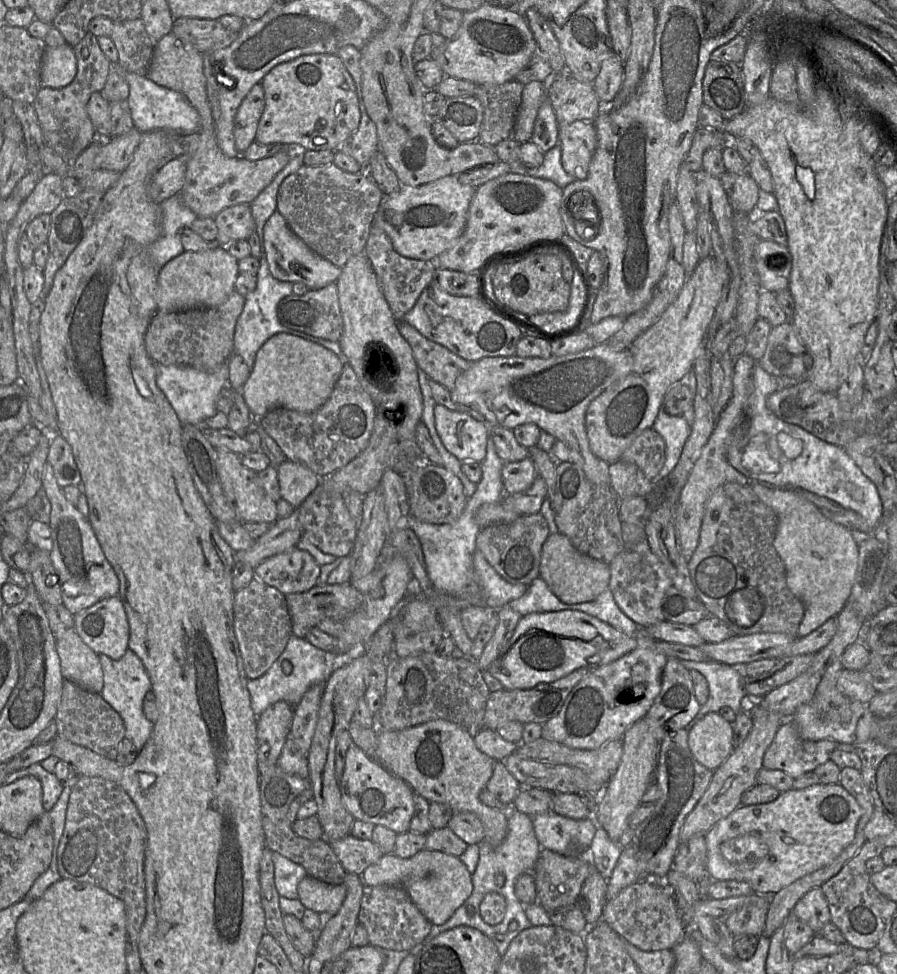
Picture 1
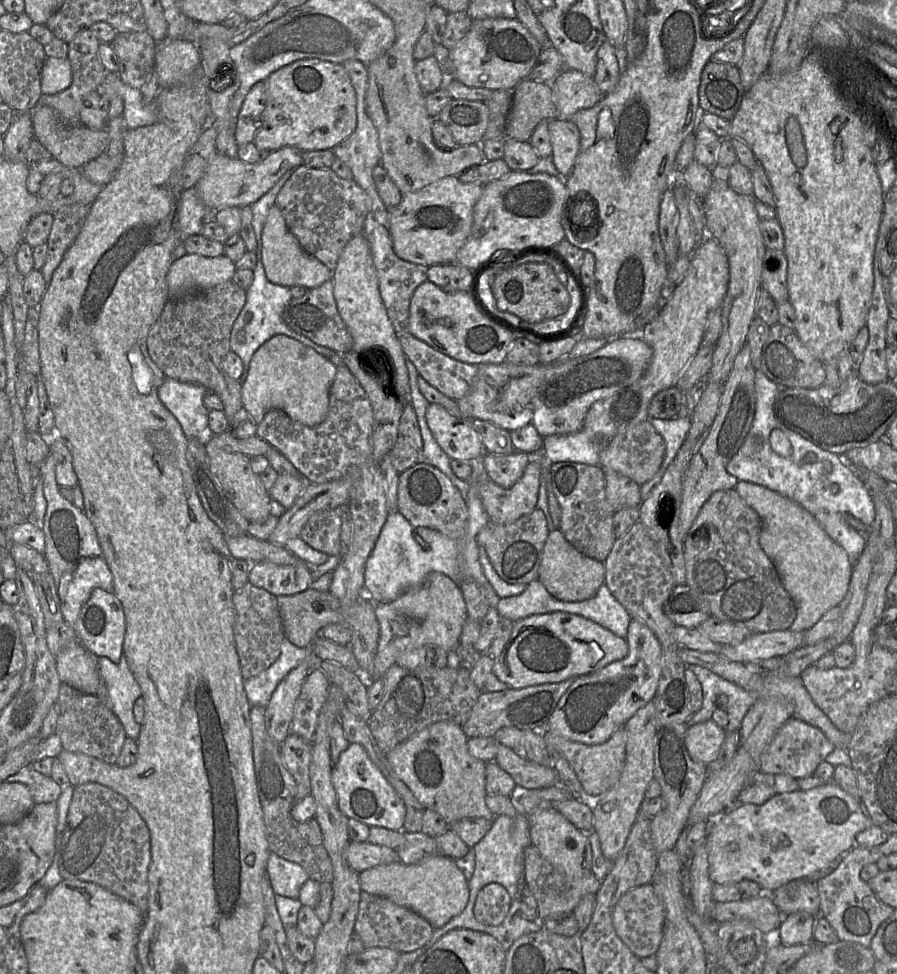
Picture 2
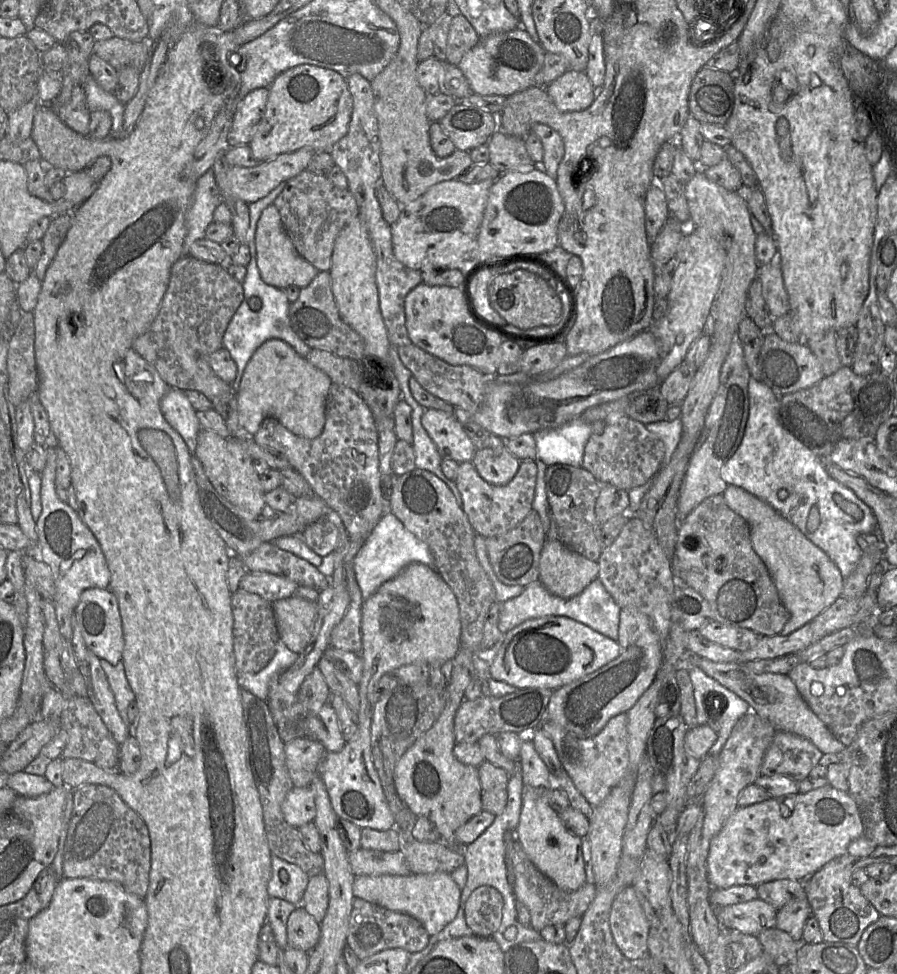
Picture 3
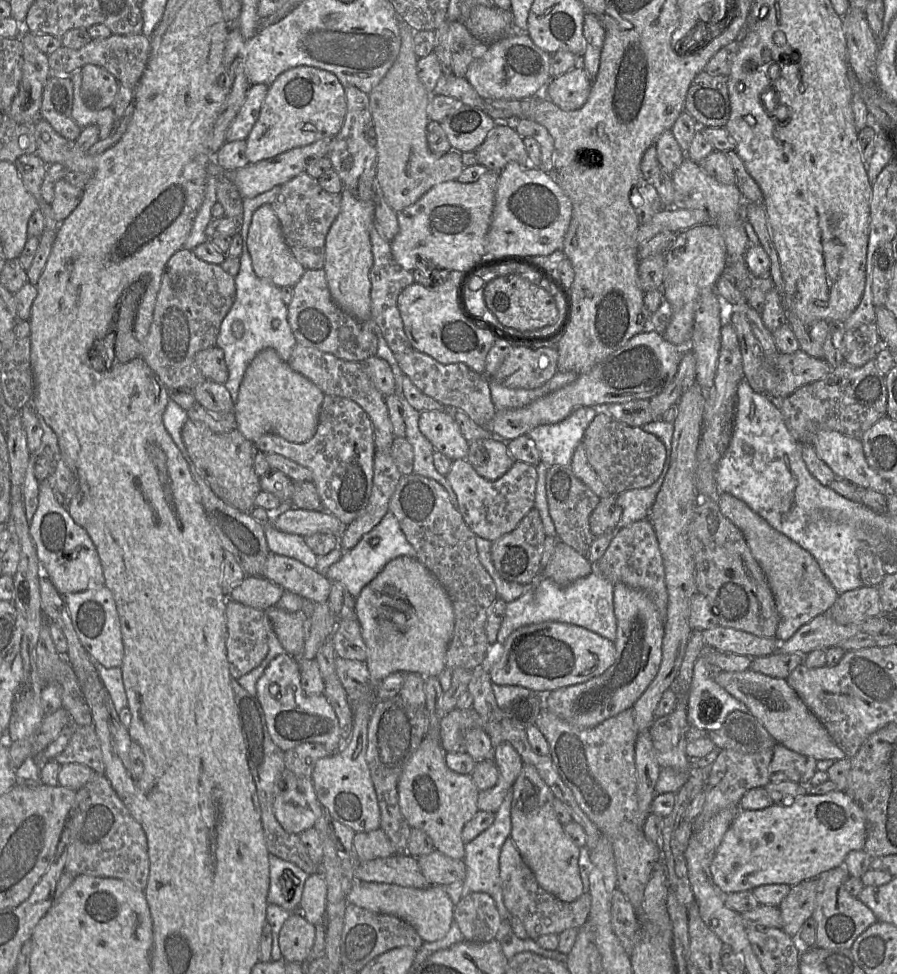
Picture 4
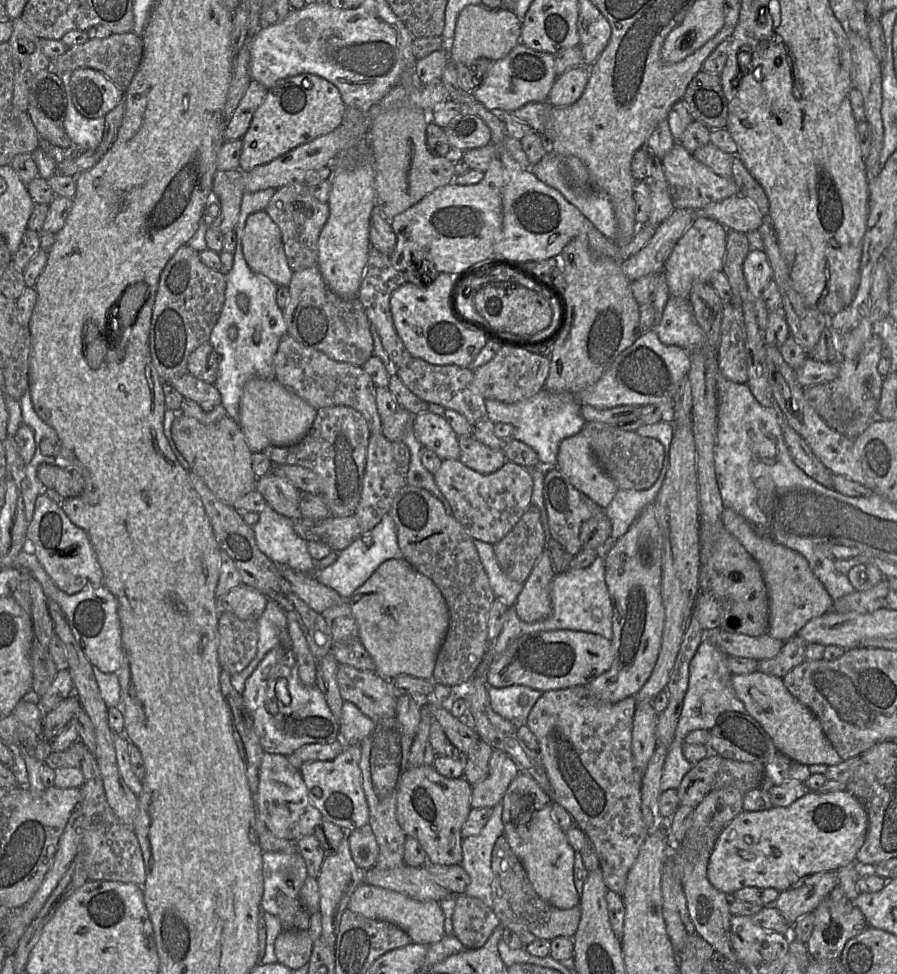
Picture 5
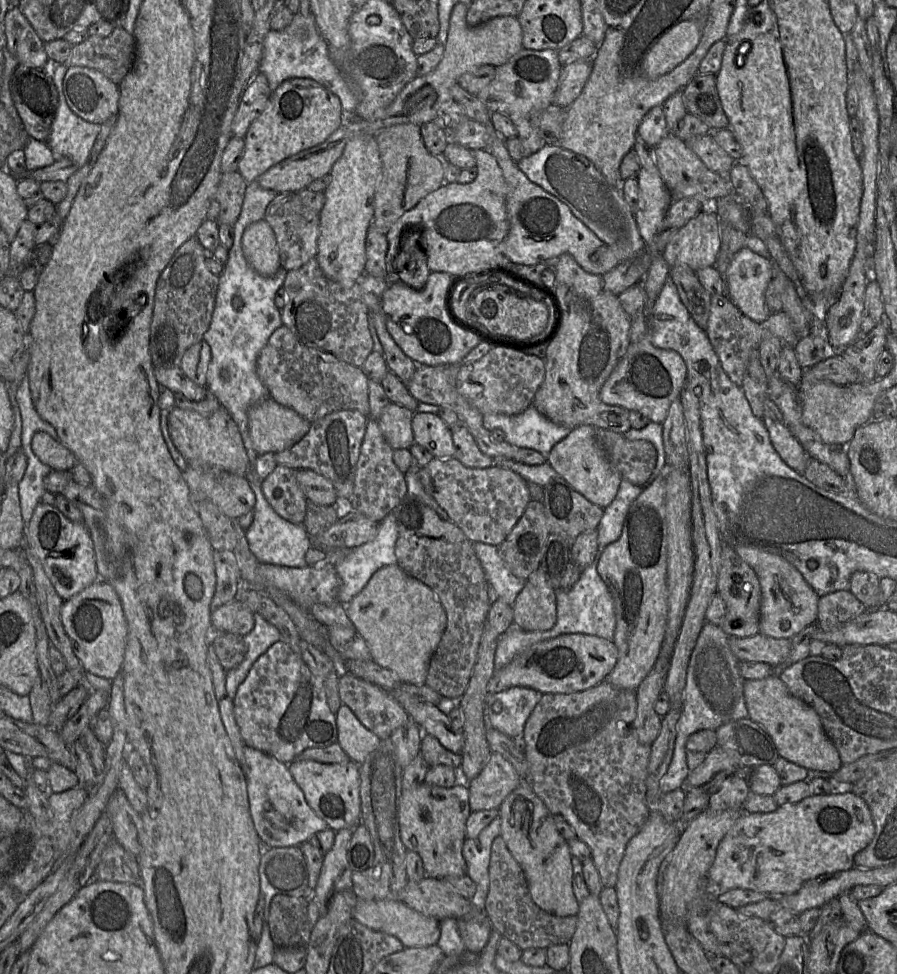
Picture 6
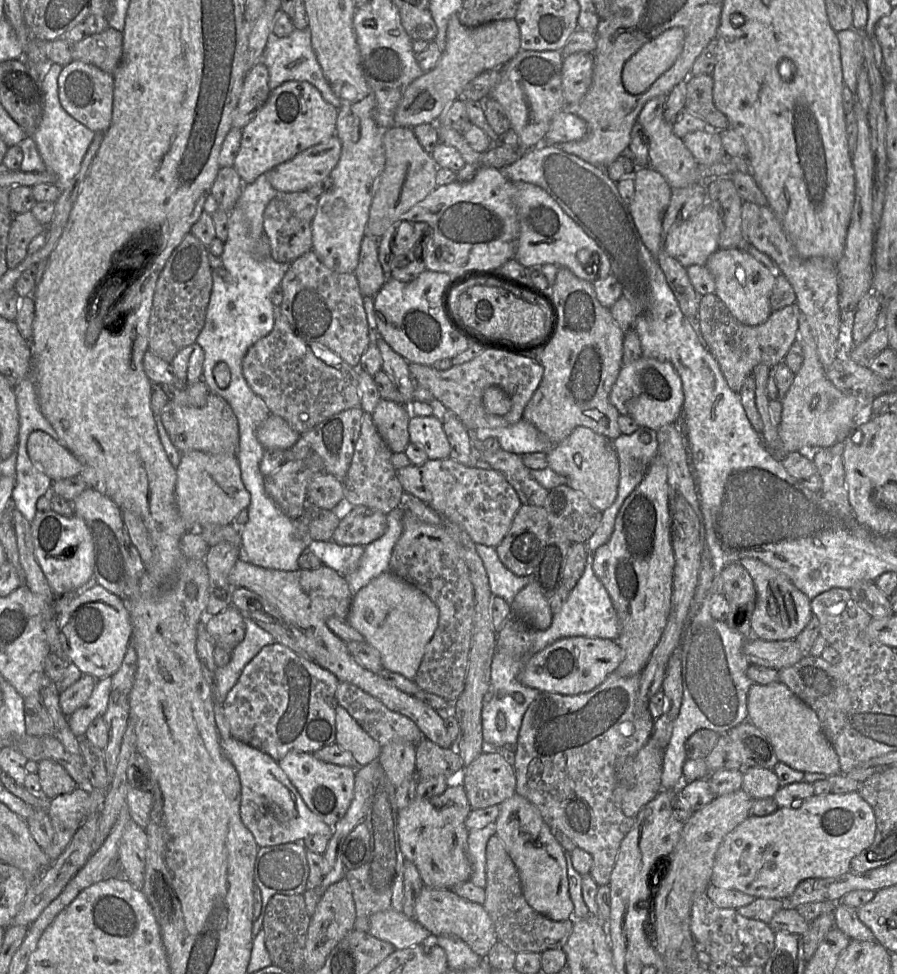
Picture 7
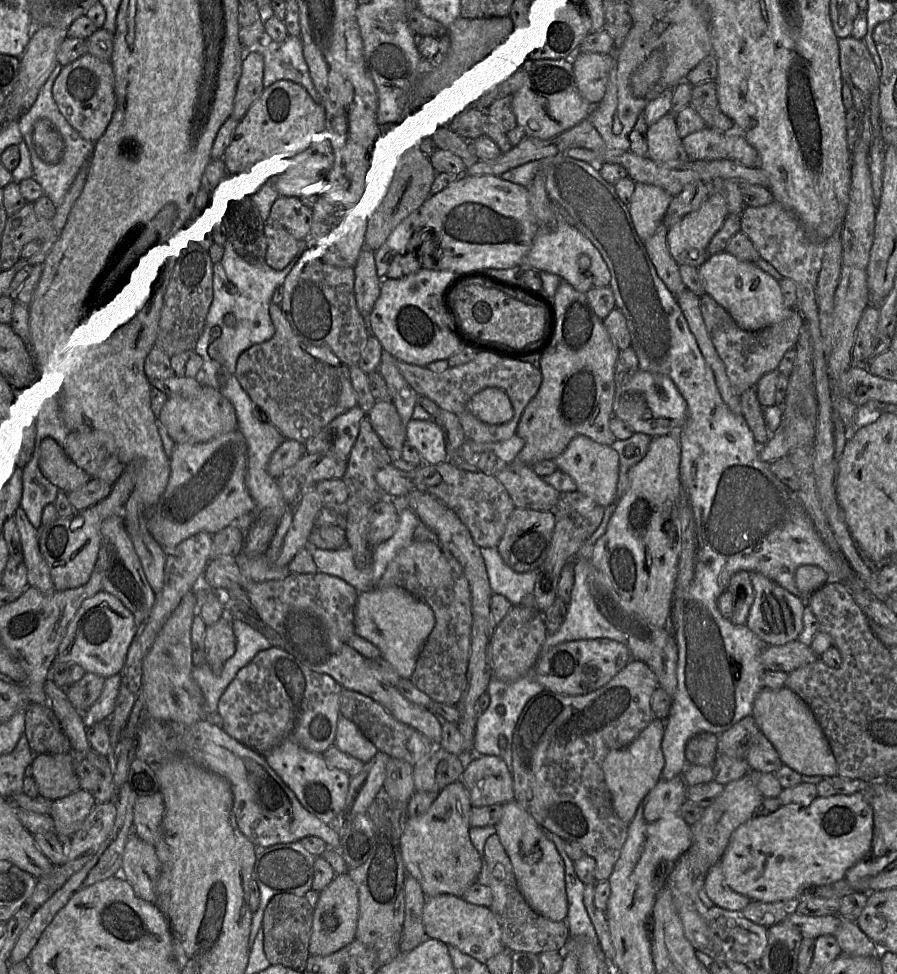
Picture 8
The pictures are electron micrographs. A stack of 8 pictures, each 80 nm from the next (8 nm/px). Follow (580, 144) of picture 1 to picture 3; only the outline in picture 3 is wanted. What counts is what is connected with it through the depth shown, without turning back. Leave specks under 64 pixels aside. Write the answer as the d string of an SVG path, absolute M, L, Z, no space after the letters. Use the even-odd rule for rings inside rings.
M534 124L530 133L535 134L543 146L541 166L552 178L556 178L558 166L564 156L565 148L560 134L546 124Z

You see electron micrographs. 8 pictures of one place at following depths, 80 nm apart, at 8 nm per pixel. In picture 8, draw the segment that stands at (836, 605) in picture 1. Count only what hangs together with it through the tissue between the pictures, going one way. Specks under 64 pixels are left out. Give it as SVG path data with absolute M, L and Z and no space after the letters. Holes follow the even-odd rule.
M750 573L750 578L755 598L749 611L746 626L767 646L781 646L797 640L803 629L803 612L807 605L806 601L761 573Z

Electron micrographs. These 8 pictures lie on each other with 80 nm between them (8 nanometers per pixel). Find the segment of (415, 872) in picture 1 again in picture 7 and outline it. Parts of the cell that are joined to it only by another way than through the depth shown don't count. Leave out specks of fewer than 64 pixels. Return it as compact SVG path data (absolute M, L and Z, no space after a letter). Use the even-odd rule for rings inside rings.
M393 909L373 914L370 918L369 933L393 944L396 950L419 945L432 938L432 934L416 919Z

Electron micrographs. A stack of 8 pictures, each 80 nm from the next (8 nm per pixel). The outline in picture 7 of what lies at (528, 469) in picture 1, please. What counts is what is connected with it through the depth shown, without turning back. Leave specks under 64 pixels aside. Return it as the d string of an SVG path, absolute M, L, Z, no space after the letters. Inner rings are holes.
M448 411L441 420L444 432L450 445L450 458L456 462L471 467L471 441L468 430L459 418Z

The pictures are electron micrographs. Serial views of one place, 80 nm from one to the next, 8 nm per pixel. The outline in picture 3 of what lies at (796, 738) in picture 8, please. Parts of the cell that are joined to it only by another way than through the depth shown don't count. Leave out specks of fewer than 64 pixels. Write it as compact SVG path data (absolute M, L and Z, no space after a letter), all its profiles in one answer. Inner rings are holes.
M686 649L681 658L682 668L697 666L717 680L750 706L750 711L768 721L777 731L787 731L810 740L823 753L843 753L846 746L839 741L825 723L809 708L789 675L755 673L745 663L714 662L691 653Z

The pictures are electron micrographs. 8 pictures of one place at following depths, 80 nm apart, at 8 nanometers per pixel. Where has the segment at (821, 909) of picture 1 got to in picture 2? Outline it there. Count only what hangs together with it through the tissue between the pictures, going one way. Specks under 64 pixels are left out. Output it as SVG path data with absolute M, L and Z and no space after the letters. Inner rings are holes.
M795 879L769 893L783 915L807 912L819 916L820 897L815 880Z

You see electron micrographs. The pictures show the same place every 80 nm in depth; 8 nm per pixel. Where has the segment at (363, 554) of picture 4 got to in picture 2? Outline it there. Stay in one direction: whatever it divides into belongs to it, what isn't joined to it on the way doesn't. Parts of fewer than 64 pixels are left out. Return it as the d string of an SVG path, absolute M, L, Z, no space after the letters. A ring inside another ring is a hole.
M476 460L470 463L473 465L473 471L470 476L470 480L466 481L470 485L470 490L466 499L468 509L468 524L465 536L462 539L455 540L427 527L413 527L399 512L390 512L381 529L374 549L365 564L364 590L362 589L361 593L362 599L372 601L373 603L385 603L393 601L407 589L421 585L430 572L440 572L448 576L456 584L457 582L461 581L474 580L487 598L490 604L490 609L493 607L497 608L497 603L501 598L497 596L495 590L482 570L478 558L479 546L477 543L478 534L489 523L489 517L482 505L479 495L479 485L484 480L490 479L486 474L482 460Z

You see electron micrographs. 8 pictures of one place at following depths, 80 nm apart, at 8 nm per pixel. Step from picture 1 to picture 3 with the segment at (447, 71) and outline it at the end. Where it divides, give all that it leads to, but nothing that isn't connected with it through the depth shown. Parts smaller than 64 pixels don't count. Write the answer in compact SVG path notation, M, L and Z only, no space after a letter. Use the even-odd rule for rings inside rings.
M522 27L481 38L461 59L457 67L467 79L473 93L510 95L536 85L535 78L544 62L545 51Z

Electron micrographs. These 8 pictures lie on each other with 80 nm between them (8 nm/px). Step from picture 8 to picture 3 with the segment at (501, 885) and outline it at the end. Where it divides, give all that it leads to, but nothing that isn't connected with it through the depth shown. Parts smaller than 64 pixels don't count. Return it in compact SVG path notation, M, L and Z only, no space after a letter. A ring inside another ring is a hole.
M516 835L506 844L505 859L516 900L529 910L530 925L536 930L541 931L547 925L565 924L573 917L581 917L596 895L598 887L587 880L574 891L560 889L529 859Z

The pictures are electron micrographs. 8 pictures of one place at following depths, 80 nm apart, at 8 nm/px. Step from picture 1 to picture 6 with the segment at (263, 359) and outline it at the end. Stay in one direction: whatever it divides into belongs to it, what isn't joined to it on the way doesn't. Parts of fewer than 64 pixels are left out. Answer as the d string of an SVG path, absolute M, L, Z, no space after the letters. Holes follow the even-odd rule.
M272 398L252 406L248 411L249 434L258 455L278 453L300 441L311 422L292 408Z

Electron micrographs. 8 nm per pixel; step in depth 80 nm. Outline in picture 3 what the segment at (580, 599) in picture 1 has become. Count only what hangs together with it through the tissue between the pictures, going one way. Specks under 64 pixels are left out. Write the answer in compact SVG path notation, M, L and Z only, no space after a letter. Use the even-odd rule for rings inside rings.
M560 539L546 540L541 552L539 580L559 597L572 598L598 578L599 565L566 546Z

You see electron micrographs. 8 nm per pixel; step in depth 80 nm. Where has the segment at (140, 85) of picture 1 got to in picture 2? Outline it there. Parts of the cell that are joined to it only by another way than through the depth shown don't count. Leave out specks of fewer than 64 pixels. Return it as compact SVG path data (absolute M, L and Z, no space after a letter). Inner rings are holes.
M119 70L117 73L108 72L97 91L102 96L106 89L112 89L122 97L124 101L122 116L128 130L157 122L159 115L156 101L145 101L140 88L132 88L121 80Z

